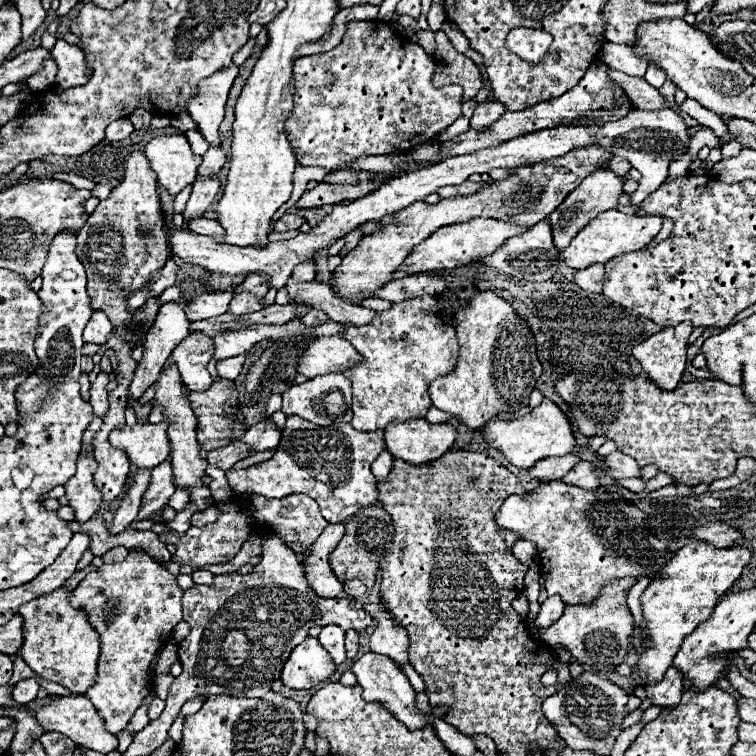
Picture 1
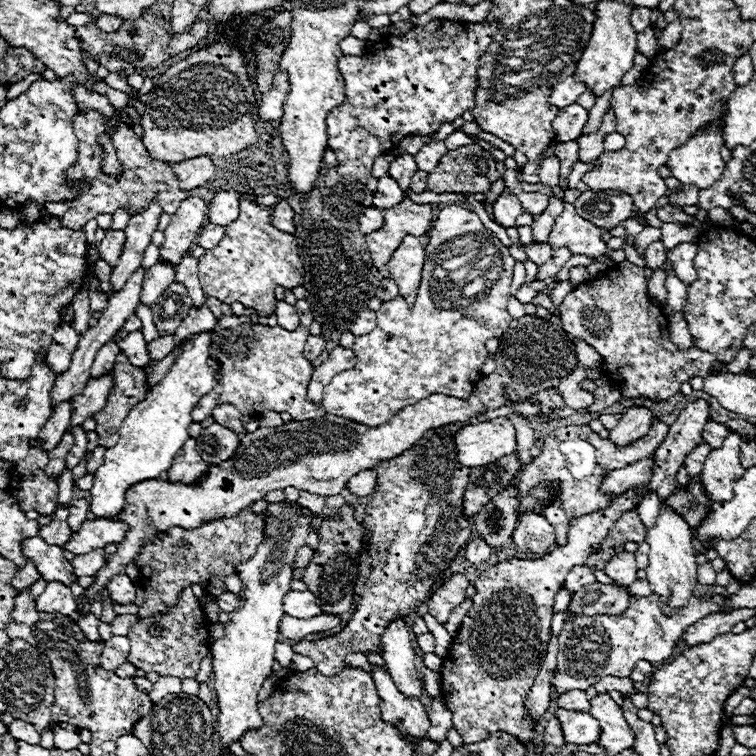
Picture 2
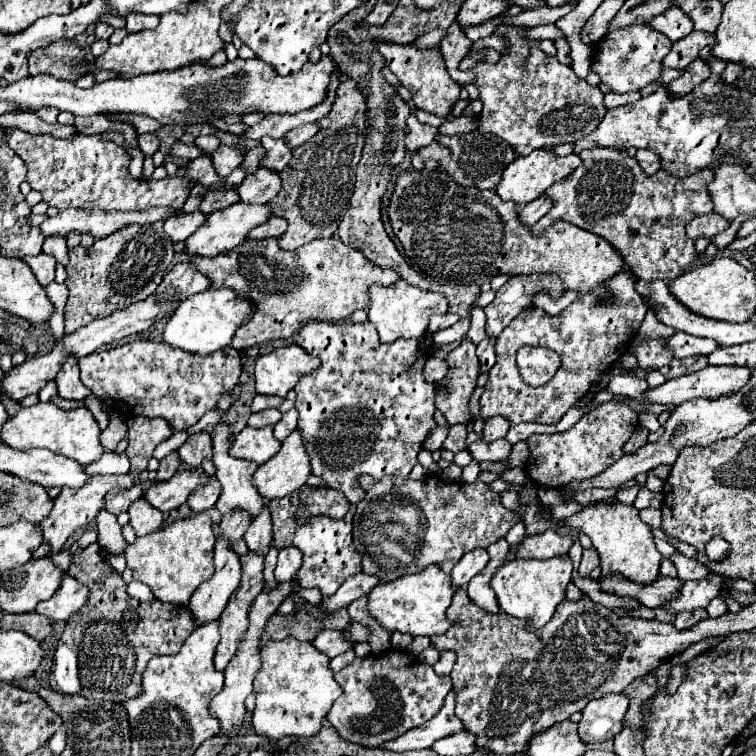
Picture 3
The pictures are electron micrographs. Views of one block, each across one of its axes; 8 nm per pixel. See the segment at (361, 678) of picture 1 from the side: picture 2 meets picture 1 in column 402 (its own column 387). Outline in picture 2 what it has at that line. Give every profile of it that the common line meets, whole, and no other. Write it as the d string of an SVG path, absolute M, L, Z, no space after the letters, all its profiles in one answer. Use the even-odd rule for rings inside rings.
M372 666L372 678L382 700L382 720L394 724L398 728L398 734L406 736L412 744L418 744L422 738L426 738L430 720L422 702L404 698L394 686L392 676L378 666Z

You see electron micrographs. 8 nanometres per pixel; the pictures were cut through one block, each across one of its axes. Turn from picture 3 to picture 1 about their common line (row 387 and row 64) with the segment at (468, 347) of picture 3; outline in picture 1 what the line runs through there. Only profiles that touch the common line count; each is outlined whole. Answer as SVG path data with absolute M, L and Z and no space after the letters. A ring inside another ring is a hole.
M442 30L434 32L434 38L436 38L434 63L435 66L438 66L433 74L434 86L460 84L464 88L464 102L472 100L478 94L478 90L482 88L478 66L470 58L466 58L458 50L454 50L452 42L448 40L448 36Z

